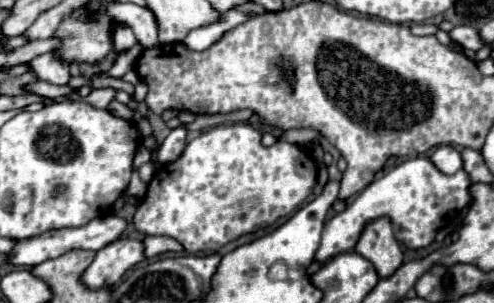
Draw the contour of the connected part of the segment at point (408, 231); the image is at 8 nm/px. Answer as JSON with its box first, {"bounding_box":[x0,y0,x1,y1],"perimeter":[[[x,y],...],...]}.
{"bounding_box":[313,157,473,263],"perimeter":[[[425,157],[407,159],[393,167],[381,179],[369,183],[363,189],[363,193],[359,193],[355,201],[347,205],[345,211],[337,213],[333,219],[325,223],[321,233],[321,245],[313,259],[323,263],[333,255],[353,251],[365,225],[381,217],[391,219],[391,225],[395,229],[393,233],[399,243],[403,243],[407,249],[423,249],[433,243],[439,229],[449,227],[453,219],[469,205],[471,185],[473,181],[463,169],[459,169],[453,175],[445,175],[437,167],[433,167],[433,163]]]}

